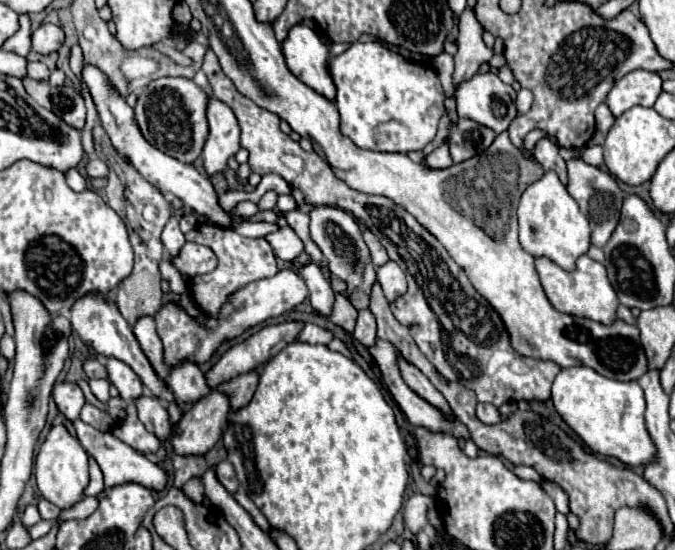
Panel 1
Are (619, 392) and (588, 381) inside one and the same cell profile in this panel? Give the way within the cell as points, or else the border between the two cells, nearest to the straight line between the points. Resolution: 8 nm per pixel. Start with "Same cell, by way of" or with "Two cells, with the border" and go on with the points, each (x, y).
Same cell, by way of (604, 385)

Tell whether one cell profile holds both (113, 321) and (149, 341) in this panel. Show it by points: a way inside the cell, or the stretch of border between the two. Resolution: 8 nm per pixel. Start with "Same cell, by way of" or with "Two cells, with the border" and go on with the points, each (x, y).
Two cells, with the border (132, 326), (132, 331), (140, 347), (142, 347), (142, 351), (150, 360), (152, 367), (154, 367), (156, 373), (162, 379), (167, 380)

